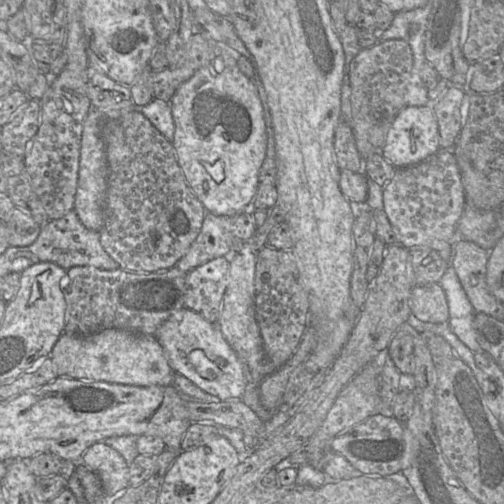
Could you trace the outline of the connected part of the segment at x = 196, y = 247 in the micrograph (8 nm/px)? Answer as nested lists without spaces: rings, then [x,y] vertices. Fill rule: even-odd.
[[[206,212],[201,230],[187,253],[176,267],[187,273],[206,262],[221,257],[230,257],[234,252],[235,217]]]

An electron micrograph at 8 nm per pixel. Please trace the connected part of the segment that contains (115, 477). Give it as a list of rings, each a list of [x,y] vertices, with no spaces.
[[[103,441],[89,446],[81,462],[101,480],[106,496],[115,498],[129,486],[129,466],[116,450]]]

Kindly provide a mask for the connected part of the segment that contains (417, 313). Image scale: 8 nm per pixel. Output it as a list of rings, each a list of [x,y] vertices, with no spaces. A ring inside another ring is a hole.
[[[438,283],[414,286],[409,303],[411,313],[420,321],[443,323],[449,320],[446,295]]]

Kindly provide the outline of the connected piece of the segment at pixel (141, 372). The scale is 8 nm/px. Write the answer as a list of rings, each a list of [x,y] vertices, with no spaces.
[[[117,328],[104,329],[86,336],[63,333],[54,345],[50,357],[56,366],[57,376],[86,381],[105,381],[135,386],[169,386],[173,385],[175,375],[155,336],[134,334]]]

